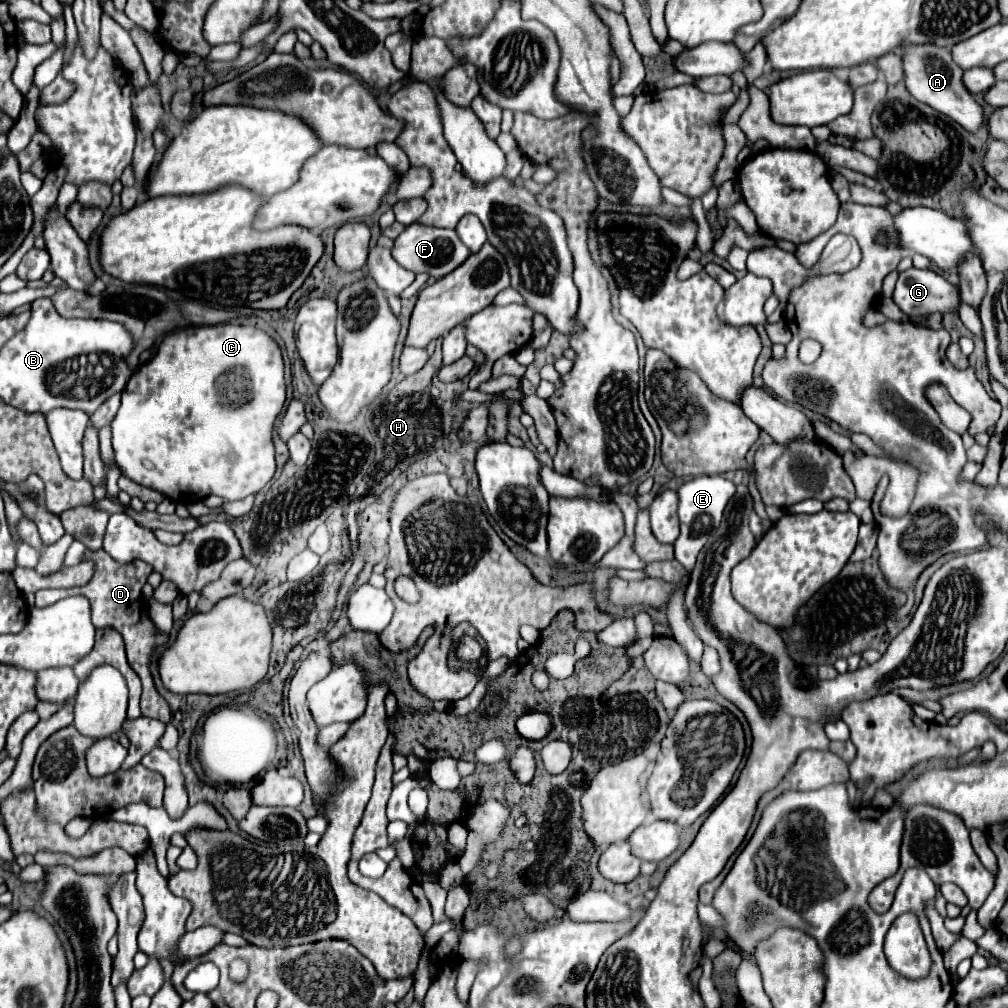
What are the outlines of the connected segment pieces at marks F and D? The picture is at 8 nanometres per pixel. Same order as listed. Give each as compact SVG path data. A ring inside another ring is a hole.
M410 224L398 238L392 248L392 256L398 264L404 268L420 274L426 272L434 278L442 278L454 268L458 268L472 252L464 246L464 242L458 238L454 230L442 230L442 228L432 228L432 226L420 226L420 224Z
M96 550L84 552L82 560L92 560L94 562L94 576L86 586L80 588L70 588L70 590L40 590L36 592L36 608L44 608L50 606L62 598L68 596L86 596L90 602L90 610L92 610L92 620L106 620L108 626L116 628L118 632L122 632L124 642L126 642L126 656L128 656L128 664L132 666L132 670L140 676L142 680L142 698L140 698L140 710L142 716L146 718L156 718L162 722L170 722L172 712L170 706L166 704L166 700L156 692L154 682L152 682L152 674L148 670L148 658L154 646L160 646L166 642L166 634L158 632L154 622L150 620L144 600L142 600L142 586L146 584L146 578L154 572L154 568L146 562L134 560L132 564L116 564L116 560L112 560L104 550Z

